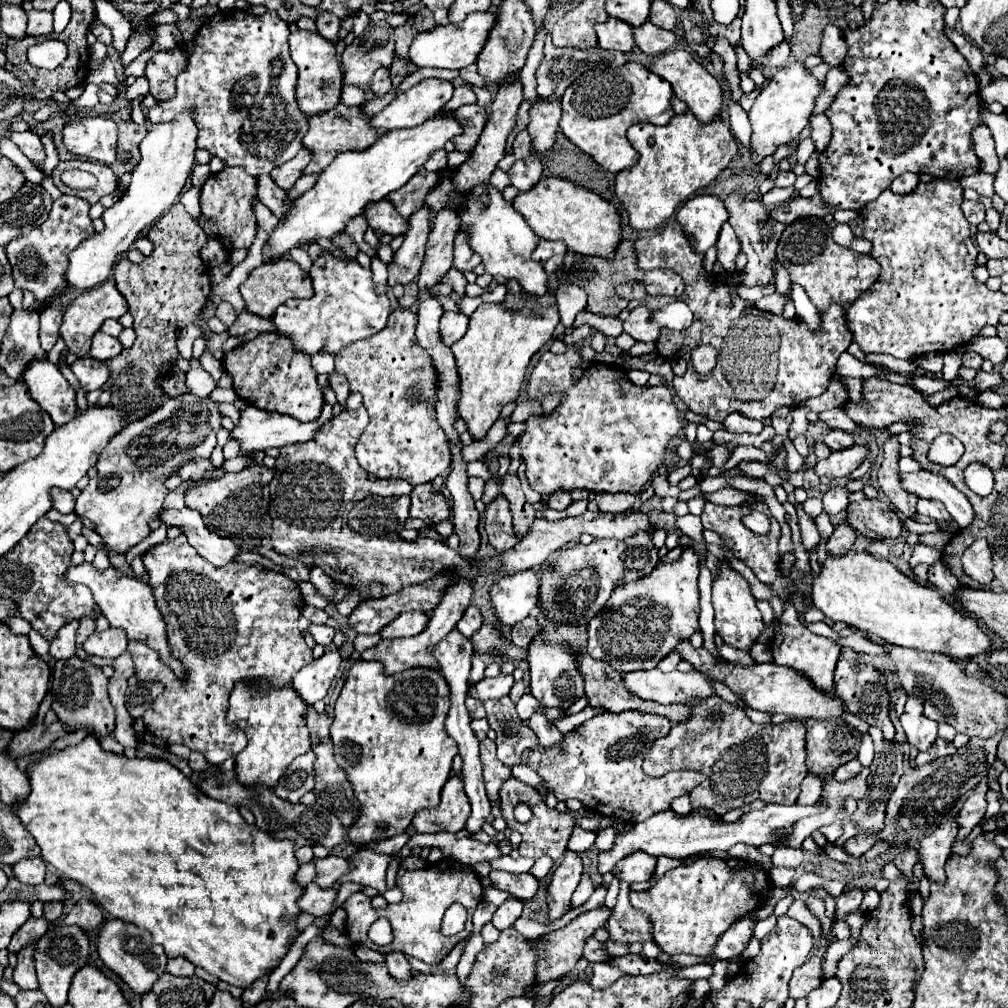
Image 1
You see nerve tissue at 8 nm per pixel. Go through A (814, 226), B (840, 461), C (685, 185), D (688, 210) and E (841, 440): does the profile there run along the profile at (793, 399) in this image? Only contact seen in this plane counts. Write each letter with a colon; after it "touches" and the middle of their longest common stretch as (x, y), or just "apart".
A: touches (831, 303)
B: apart
C: touches (660, 226)
D: touches (688, 235)
E: apart

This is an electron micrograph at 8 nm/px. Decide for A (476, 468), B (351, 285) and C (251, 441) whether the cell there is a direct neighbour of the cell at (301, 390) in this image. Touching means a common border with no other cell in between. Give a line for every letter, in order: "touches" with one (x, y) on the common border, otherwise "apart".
A: apart
B: touches (291, 344)
C: touches (288, 414)

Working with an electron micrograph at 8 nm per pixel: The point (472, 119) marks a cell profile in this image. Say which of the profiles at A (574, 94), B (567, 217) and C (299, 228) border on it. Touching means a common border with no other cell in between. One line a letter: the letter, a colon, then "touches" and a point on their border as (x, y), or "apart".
A: apart
B: apart
C: touches (460, 125)

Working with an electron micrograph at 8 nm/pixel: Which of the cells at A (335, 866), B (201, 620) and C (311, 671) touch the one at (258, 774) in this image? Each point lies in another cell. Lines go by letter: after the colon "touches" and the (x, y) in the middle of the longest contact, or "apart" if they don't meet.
A: apart
B: touches (228, 708)
C: touches (298, 694)

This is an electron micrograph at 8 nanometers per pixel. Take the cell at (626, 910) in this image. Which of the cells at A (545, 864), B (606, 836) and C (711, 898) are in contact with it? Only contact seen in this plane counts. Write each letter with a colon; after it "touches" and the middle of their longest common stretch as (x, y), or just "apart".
A: apart
B: apart
C: touches (642, 911)

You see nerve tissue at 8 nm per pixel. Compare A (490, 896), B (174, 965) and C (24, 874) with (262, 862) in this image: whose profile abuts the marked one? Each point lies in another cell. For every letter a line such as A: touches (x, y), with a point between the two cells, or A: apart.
A: apart
B: touches (184, 957)
C: touches (44, 861)

